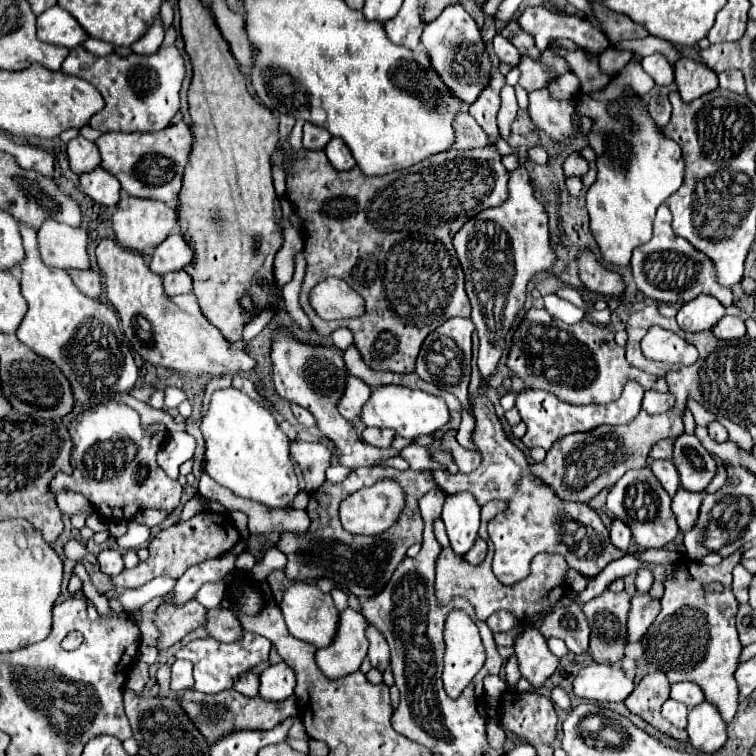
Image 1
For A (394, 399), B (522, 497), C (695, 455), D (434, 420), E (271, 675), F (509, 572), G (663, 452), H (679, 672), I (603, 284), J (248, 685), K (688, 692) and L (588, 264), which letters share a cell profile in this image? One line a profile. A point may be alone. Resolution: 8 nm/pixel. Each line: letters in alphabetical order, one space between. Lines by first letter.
A D
B F
C
E
G
H
I L
J
K

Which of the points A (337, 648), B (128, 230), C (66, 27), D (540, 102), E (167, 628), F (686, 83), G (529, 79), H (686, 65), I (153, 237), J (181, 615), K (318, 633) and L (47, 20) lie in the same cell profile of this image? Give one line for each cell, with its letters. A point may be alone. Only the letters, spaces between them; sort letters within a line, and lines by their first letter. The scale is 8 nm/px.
A
B I
C L
D
E J
F H
G
K

